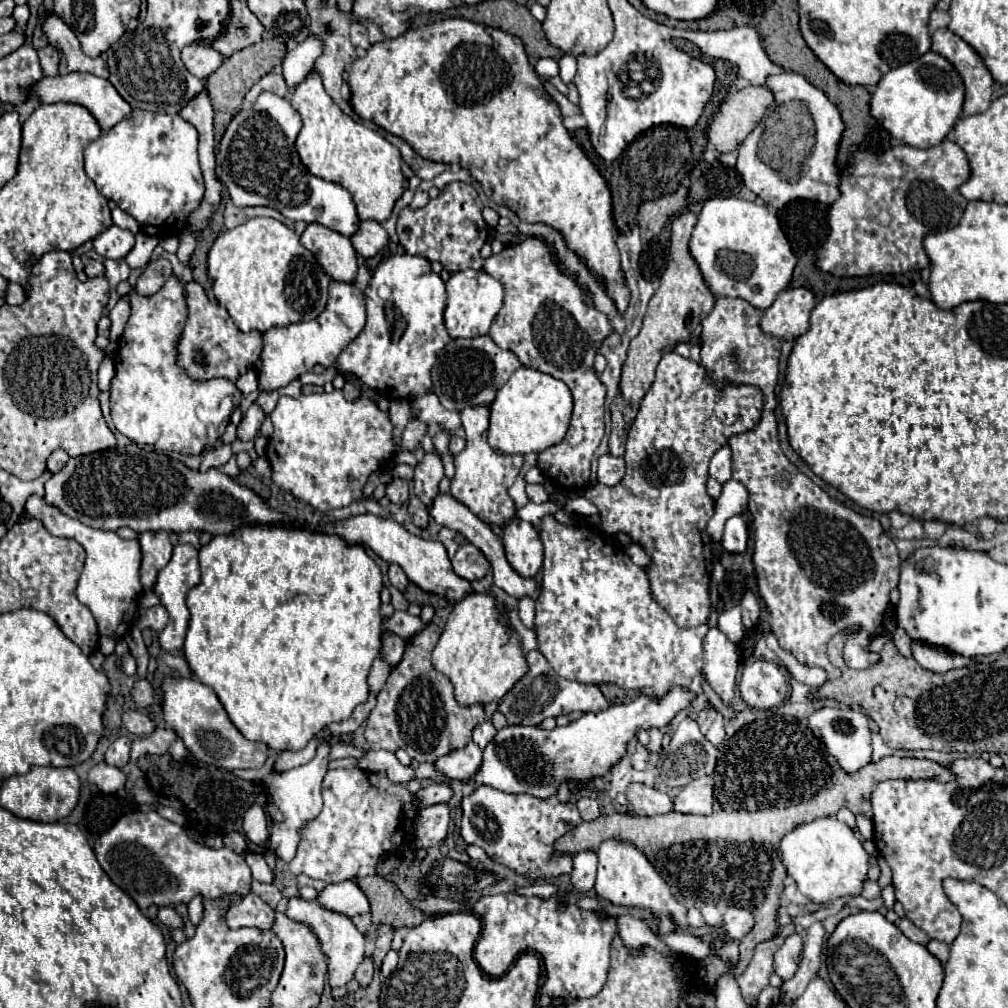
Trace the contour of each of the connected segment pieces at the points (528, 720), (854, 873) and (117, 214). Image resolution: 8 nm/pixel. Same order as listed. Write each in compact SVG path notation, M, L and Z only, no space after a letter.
M529 651L525 655L525 661L529 665L527 675L517 681L515 687L499 703L499 711L507 717L511 725L539 725L545 717L557 717L575 711L605 711L609 707L609 701L603 697L597 685L585 685L559 677L557 673L553 673L553 667L539 651Z
M823 817L799 825L781 839L781 861L799 887L799 891L815 903L835 901L845 895L859 895L867 879L869 855L859 837L837 817Z
M115 207L111 213L113 213L113 223L115 223L117 227L121 227L121 229L129 229L131 233L137 233L137 231L139 231L139 223L137 223L129 213L121 211L119 207Z

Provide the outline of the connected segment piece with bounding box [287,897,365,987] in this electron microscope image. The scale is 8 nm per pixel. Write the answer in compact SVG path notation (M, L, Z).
M301 897L289 899L287 917L299 923L305 923L317 935L321 951L327 955L327 979L331 987L341 987L353 979L355 969L365 959L365 937L363 933L359 933L359 929L351 923L349 917L341 913L329 913L327 909L321 909L317 901L305 901Z

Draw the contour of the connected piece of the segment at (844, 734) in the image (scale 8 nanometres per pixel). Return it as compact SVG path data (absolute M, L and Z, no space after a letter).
M821 707L811 713L809 717L809 729L819 737L829 753L839 761L839 765L847 773L855 773L857 769L865 767L871 761L871 729L869 729L869 717L861 709L851 707Z

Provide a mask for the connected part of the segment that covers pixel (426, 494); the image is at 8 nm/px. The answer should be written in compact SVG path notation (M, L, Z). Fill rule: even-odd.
M425 453L423 461L415 467L415 493L427 507L435 501L443 475L443 463L435 453Z

